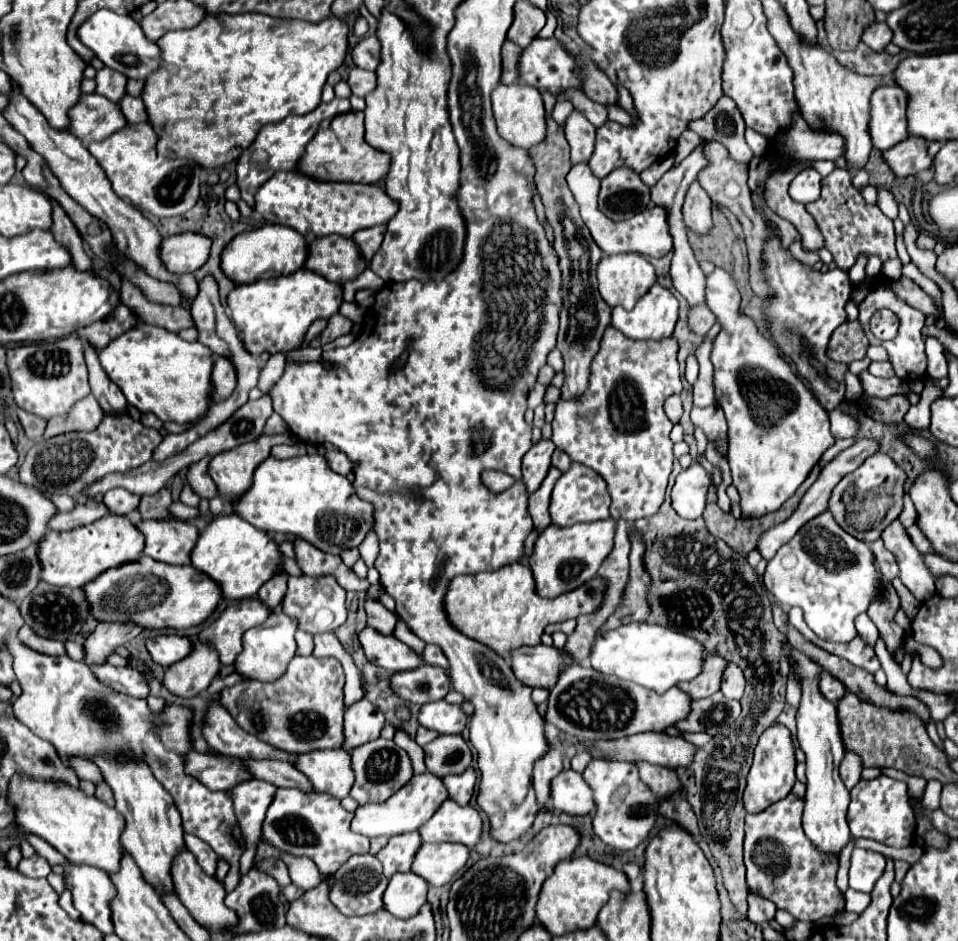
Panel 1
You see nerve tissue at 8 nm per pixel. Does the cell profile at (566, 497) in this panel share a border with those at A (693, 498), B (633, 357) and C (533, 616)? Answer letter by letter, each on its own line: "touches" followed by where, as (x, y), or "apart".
A: apart
B: touches (601, 478)
C: apart

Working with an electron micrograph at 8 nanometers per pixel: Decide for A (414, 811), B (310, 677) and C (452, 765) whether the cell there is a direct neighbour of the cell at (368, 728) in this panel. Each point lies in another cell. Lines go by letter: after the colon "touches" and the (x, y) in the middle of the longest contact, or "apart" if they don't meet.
A: apart
B: touches (343, 727)
C: apart

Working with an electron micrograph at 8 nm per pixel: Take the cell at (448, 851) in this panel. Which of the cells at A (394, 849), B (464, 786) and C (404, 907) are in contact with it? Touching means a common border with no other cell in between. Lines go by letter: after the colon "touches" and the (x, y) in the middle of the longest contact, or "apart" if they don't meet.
A: touches (415, 855)
B: apart
C: touches (422, 877)

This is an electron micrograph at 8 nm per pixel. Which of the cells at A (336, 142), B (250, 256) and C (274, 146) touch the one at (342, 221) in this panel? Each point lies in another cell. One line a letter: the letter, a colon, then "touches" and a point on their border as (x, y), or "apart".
A: touches (334, 181)
B: touches (289, 227)
C: touches (267, 180)

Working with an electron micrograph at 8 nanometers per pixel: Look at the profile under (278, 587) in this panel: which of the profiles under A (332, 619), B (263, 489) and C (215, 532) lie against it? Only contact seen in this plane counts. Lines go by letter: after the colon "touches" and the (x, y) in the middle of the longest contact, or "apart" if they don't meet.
A: touches (286, 589)
B: apart
C: touches (267, 579)

